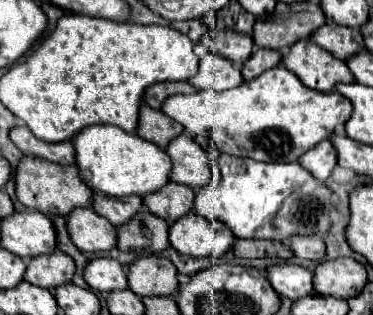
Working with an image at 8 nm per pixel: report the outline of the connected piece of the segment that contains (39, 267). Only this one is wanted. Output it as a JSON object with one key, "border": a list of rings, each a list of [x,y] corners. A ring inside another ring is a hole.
{"border":[[[51,252],[49,256],[35,256],[27,262],[23,280],[43,288],[55,288],[63,282],[69,282],[75,272],[73,258],[63,252]]]}

